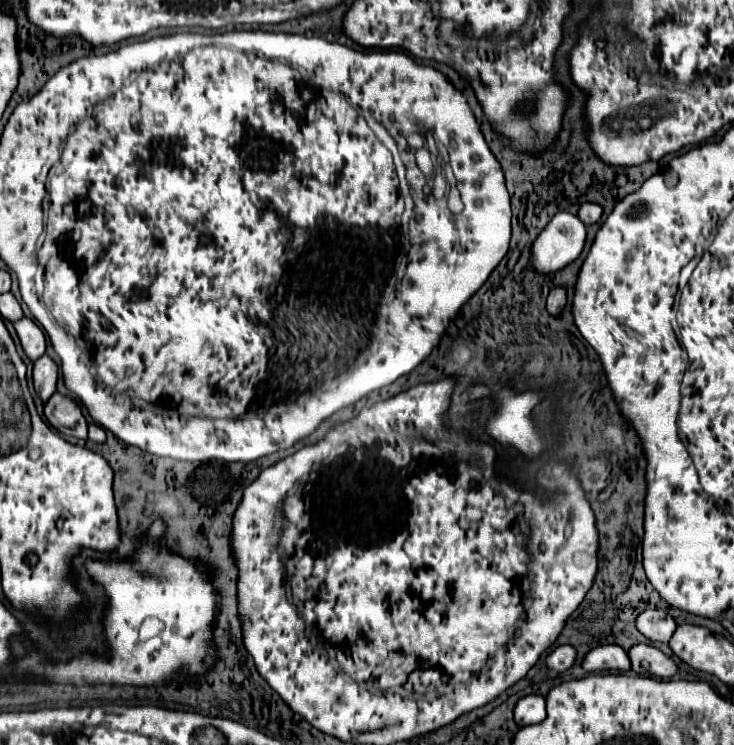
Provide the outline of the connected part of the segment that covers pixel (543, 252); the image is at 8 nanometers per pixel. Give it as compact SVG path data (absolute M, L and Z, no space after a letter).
M557 213L531 245L533 269L551 275L579 257L585 245L585 225L571 213Z

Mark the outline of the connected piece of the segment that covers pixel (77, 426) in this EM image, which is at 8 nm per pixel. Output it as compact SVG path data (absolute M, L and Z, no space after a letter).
M55 393L45 403L45 417L65 437L87 439L87 419L81 407L71 397Z

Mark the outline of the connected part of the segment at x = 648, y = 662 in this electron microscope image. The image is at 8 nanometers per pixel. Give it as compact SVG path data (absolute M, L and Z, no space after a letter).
M651 645L631 647L629 659L631 659L631 669L637 675L653 675L653 677L669 679L679 671L679 667L673 659L669 659L663 651L655 649Z

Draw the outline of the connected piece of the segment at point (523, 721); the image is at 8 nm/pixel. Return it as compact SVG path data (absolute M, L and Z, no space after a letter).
M527 695L515 705L515 723L519 727L541 723L545 719L545 699L541 695Z

